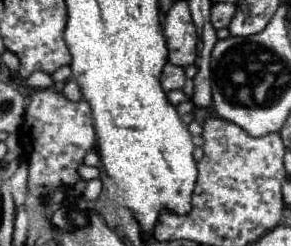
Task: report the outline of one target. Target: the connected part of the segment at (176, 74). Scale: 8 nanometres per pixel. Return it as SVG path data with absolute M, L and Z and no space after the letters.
M165 64L163 74L161 74L161 86L165 92L171 90L181 90L185 84L185 70L177 68L175 64Z

